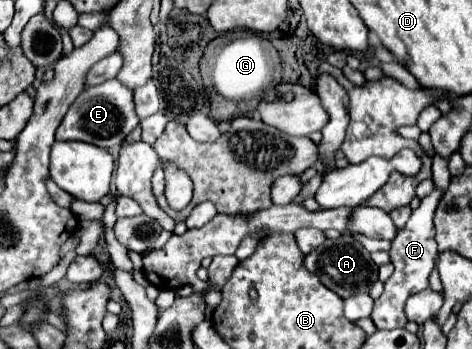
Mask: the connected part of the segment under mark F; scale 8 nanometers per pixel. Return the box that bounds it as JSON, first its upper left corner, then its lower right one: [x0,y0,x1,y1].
[371,189,443,329]

